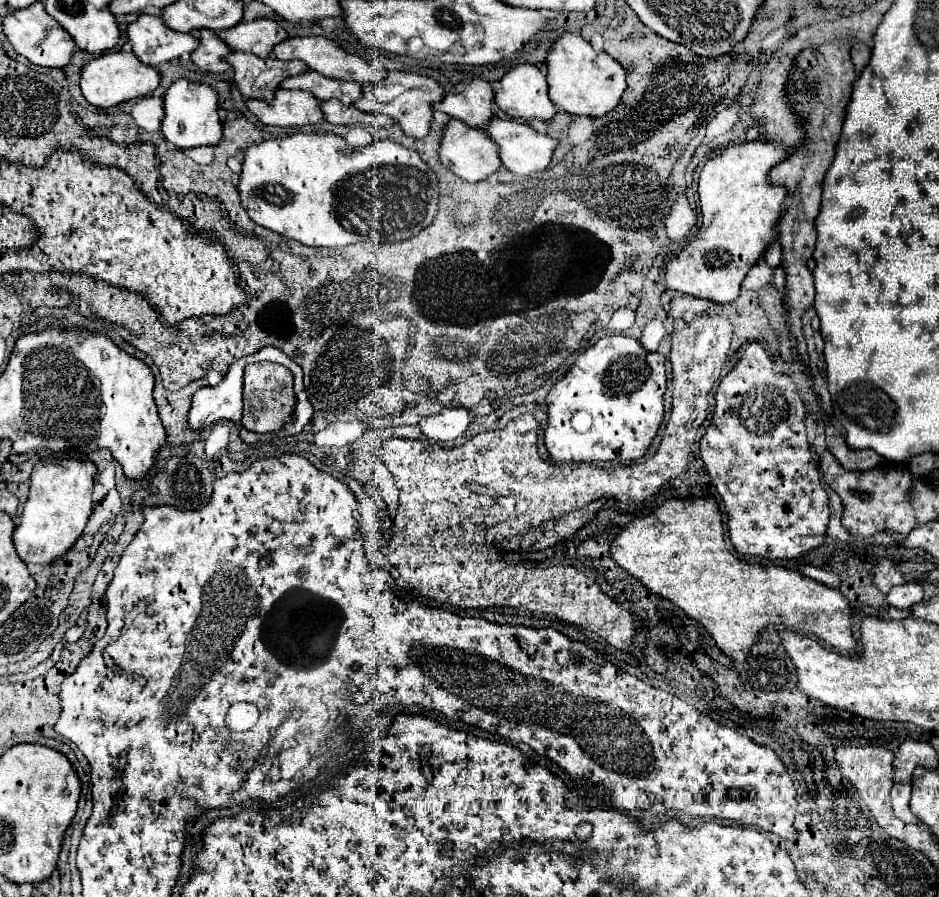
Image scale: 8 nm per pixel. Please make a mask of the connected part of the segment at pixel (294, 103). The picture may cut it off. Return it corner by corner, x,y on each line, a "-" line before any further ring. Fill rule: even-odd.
275,90
271,102
247,100
247,108
263,122
271,126
303,126
319,124
323,114
319,100
303,90

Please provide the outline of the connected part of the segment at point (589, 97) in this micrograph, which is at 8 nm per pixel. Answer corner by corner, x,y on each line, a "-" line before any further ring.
563,32
555,40
551,50
547,52
545,68
547,68
547,84
549,84
551,102
557,108
577,116
607,114
619,104
621,94
627,88
625,70
621,68
621,64
605,52
597,54
593,46
575,32

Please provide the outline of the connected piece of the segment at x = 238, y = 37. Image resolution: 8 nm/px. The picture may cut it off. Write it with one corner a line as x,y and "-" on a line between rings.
257,18
257,20
251,20
251,22
241,20
237,26
233,26
233,28
229,28
229,30
223,30
223,32
219,32
217,36
219,36
221,40
225,40
225,44
227,44
231,50
235,50
235,52
251,52
251,54
255,54
255,56
259,56
259,58
267,58
267,56
271,54
273,46
275,46
277,42
281,42
281,40
287,38
287,32
285,32
275,20
271,20
271,18

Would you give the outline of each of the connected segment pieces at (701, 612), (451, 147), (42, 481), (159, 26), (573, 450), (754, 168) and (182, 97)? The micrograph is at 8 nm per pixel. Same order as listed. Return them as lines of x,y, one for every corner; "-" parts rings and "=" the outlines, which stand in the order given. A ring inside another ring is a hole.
713,496
701,498
669,498
661,506
657,506
651,514
633,518
627,522
621,532
611,542
611,558
627,570
633,578
637,578
649,592
671,600
679,606
689,618
701,622
717,646
731,658
743,660
749,652
749,646
757,642
759,632
773,624
785,630
793,630
797,634
813,634
821,638
831,648
841,652
855,652
855,638
851,634
851,610
849,602
829,586
823,586
797,570
789,570
777,564
763,562
747,562
739,558
725,542
723,522
719,514
719,506
=
449,120
449,124
443,130
443,138
441,138
441,146
439,146
439,160
465,182
485,180
489,174
493,174
501,166
497,146
491,142
491,138
487,138
487,134
483,130
471,128
457,120
=
77,460
39,462
31,474
29,498
23,508
21,524
13,532
13,542
19,558
27,564
49,564
63,558
75,540
83,534
87,520
93,512
93,478
95,464
=
141,14
125,30
127,42
133,46
133,54
147,66
159,66
181,54
191,54
199,44
191,34
175,32
163,24
157,16
=
613,334
613,336
605,336
599,342
595,342
591,348
587,348
577,360
575,364
567,370
567,374
551,388
551,392
547,394
545,402
547,402
547,426
543,430
543,440
545,440
545,448
549,458
563,466
563,464
605,464
605,462
617,462
617,464
631,464
631,460
639,460
645,456
649,444
653,442
661,422
663,422
663,394
667,388
667,376
665,376
665,356
657,354
657,352
647,352
643,350
643,346
623,334
=
757,138
751,142
731,144
717,158
711,158
705,164
699,178
699,202
701,202
701,214
703,214
701,228
695,240
691,240
665,266
665,280
671,290
705,298
705,300
713,300
713,302
731,302
737,298
739,286
747,270
757,262
757,258
765,252
767,244
773,240
771,232
783,214
783,206
785,206
783,202
787,198
787,190
783,186
769,184
769,170
775,164
779,164
783,158
787,158
789,150
791,148
783,148
783,146
765,142
763,138
=
177,80
169,86
167,94
163,96
165,118
161,122
161,132
165,140
175,144
177,148
195,148
217,144
221,140
221,124
217,114
217,94
207,84
197,84
189,80

